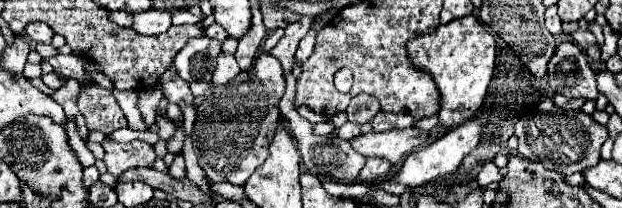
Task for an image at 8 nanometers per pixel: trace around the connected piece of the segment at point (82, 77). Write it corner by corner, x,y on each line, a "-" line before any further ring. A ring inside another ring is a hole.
55,55
49,59
49,63
61,77
73,77
81,85
91,83
91,79
85,75
85,69
81,67
81,57
77,55

